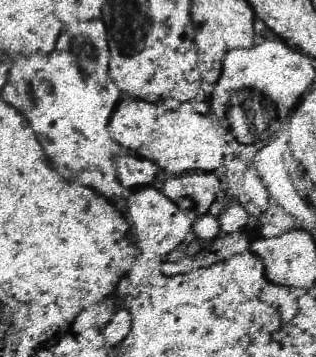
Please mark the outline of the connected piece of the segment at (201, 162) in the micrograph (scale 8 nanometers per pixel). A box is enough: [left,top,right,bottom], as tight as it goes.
[147,105,223,173]

